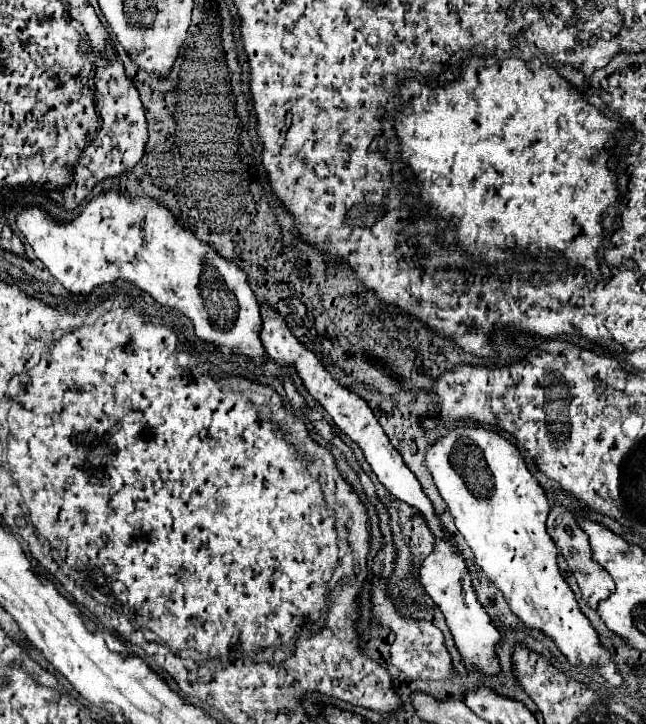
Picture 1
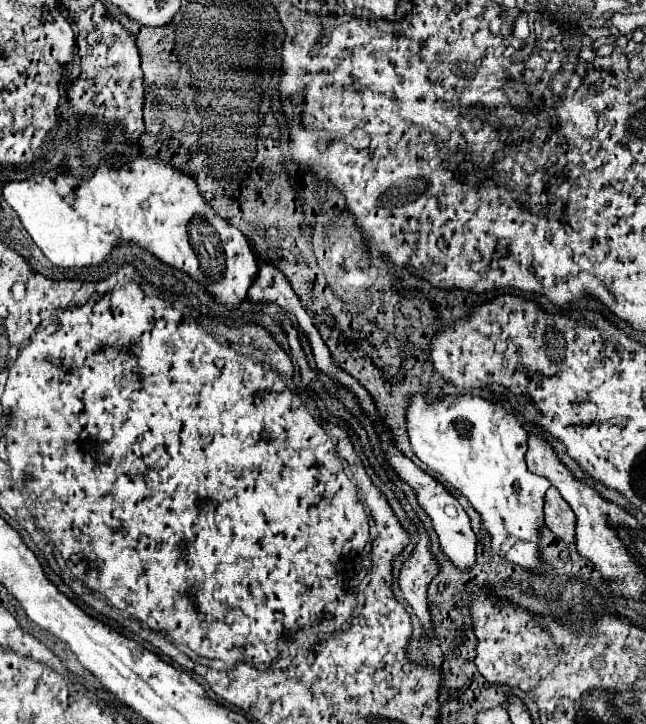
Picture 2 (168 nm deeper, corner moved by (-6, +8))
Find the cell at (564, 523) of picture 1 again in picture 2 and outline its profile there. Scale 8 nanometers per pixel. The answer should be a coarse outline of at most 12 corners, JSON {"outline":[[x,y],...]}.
{"outline":[[556,487],[544,497],[546,527],[566,543],[576,541],[576,517]]}

